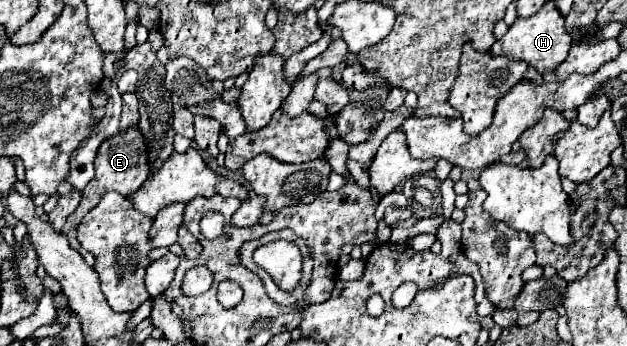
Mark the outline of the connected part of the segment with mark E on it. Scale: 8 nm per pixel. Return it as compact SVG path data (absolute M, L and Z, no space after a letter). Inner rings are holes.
M128 127L128 129L124 129L124 131L118 131L118 133L112 135L112 137L106 137L106 139L102 141L100 149L98 149L94 167L96 167L96 175L94 175L94 179L86 185L86 189L82 191L82 201L80 201L78 209L68 217L68 223L66 223L66 229L70 229L70 231L66 231L66 237L70 239L70 245L72 245L78 253L82 253L82 257L86 259L88 265L94 265L96 259L94 259L94 255L92 255L90 251L82 249L82 245L78 243L78 239L76 239L76 235L74 235L76 225L82 221L82 217L84 217L90 209L94 209L94 205L98 205L98 201L102 199L104 193L116 191L116 193L122 193L122 195L132 195L132 193L136 193L136 191L144 185L144 181L146 181L148 175L152 173L152 167L150 167L150 157L148 157L148 145L146 145L146 139L144 139L142 131L140 131L138 127Z

